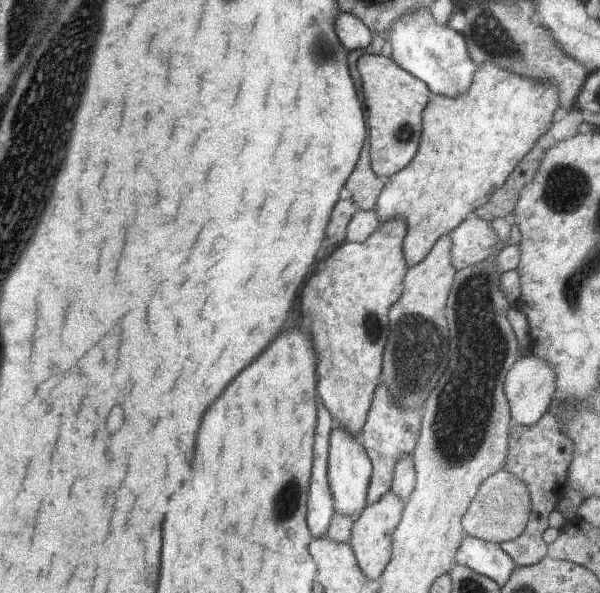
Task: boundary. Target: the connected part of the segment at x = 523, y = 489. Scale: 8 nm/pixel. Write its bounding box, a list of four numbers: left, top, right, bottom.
[462,469,531,545]

